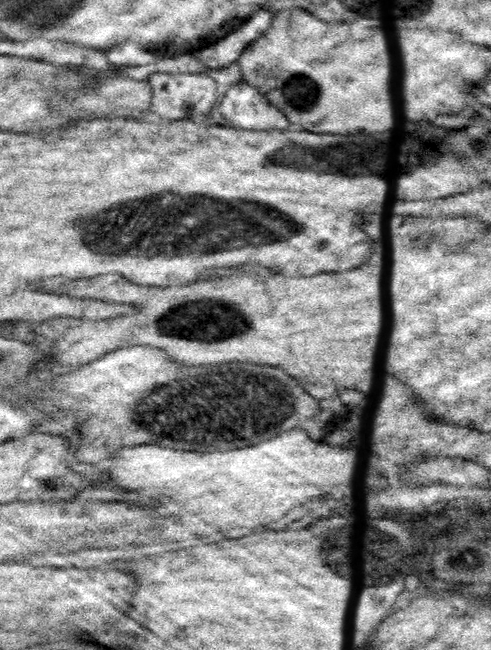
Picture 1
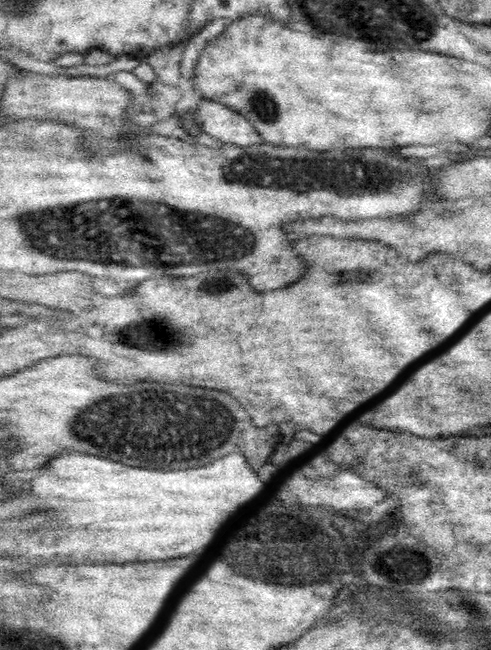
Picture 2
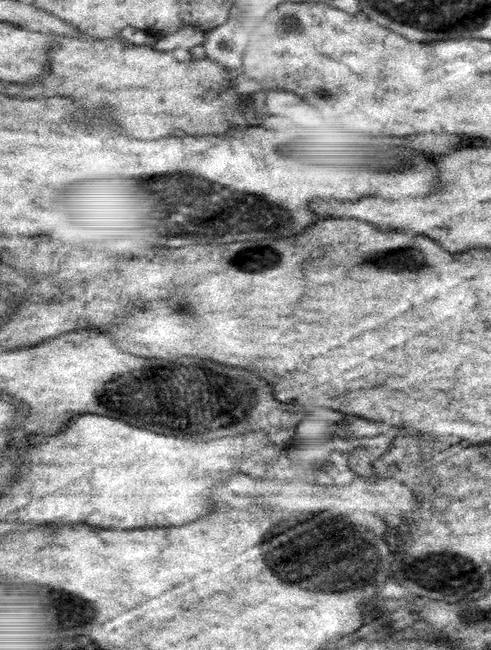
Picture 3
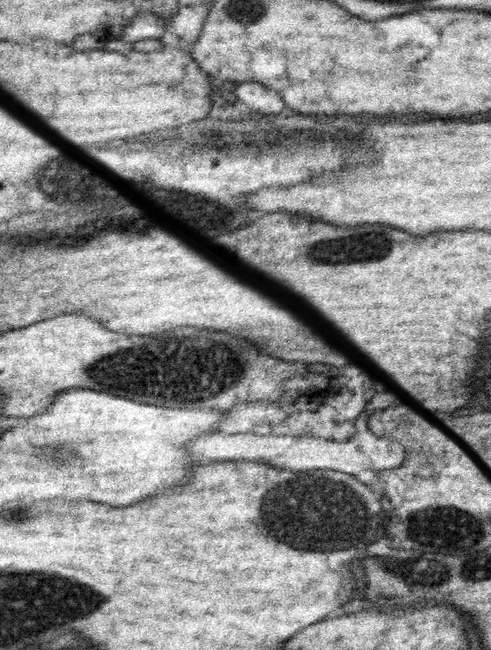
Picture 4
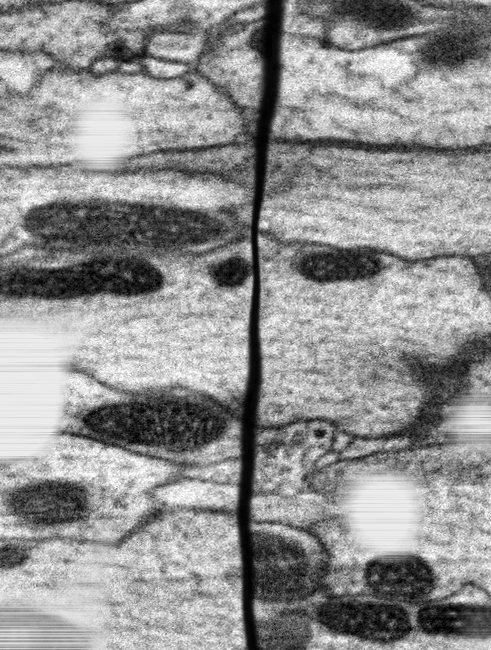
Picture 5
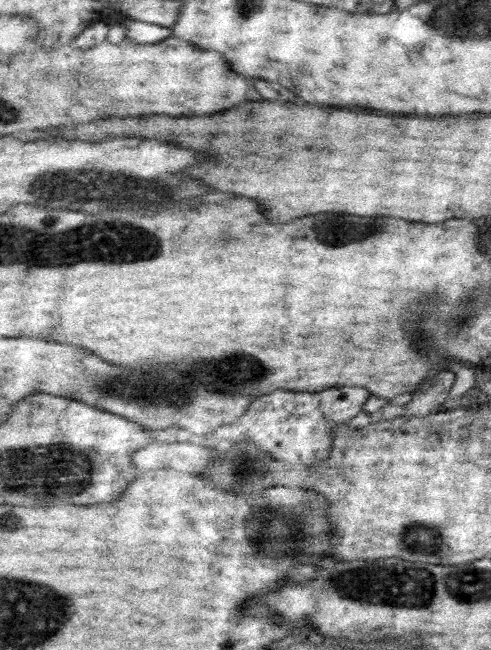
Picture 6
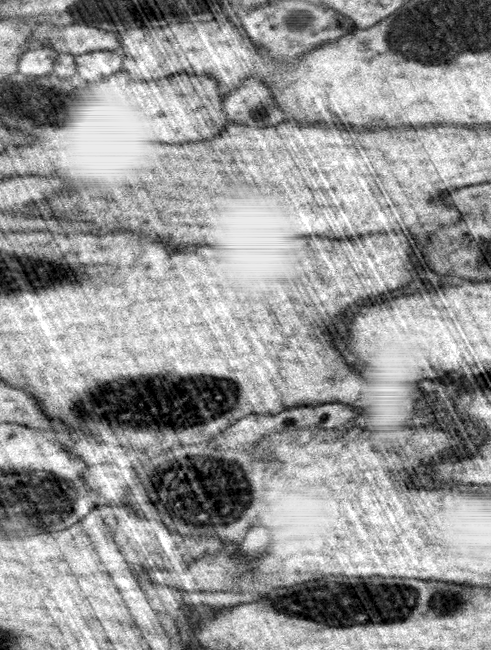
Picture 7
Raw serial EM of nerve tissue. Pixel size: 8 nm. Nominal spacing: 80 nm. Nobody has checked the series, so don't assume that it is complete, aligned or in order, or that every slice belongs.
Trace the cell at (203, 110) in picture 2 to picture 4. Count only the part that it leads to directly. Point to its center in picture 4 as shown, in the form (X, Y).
(256, 96)

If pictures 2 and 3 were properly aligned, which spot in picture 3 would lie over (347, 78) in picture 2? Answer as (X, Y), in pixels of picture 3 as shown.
(403, 66)

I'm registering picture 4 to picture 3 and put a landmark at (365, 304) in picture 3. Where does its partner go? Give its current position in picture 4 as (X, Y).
(322, 301)

